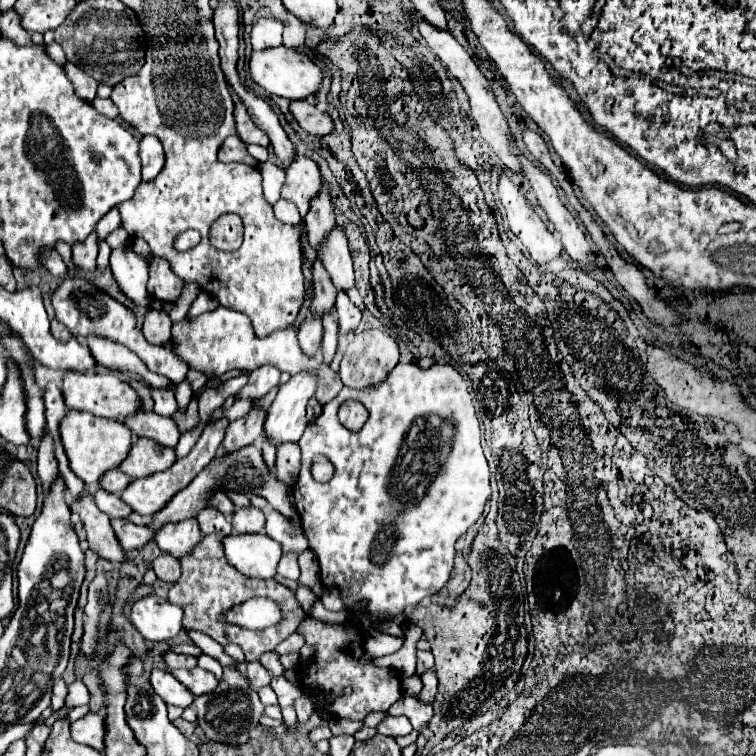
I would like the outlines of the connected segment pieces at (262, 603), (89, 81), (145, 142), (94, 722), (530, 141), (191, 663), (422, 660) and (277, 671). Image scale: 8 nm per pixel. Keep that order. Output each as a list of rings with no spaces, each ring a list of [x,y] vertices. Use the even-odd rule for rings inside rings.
[[[251,598],[223,612],[223,620],[249,630],[267,628],[281,620],[281,610],[271,598]]]
[[[67,62],[65,64],[65,72],[67,72],[67,78],[71,80],[73,88],[75,88],[75,94],[87,102],[91,102],[95,98],[95,92],[97,92],[97,84],[91,76],[87,76],[81,68],[77,68],[75,64]]]
[[[143,136],[139,142],[139,158],[141,158],[141,178],[143,182],[153,180],[163,164],[165,164],[165,156],[163,156],[163,148],[159,144],[159,140],[155,136]]]
[[[89,712],[83,718],[71,722],[71,736],[79,744],[87,744],[95,750],[103,750],[103,714]]]
[[[533,130],[523,132],[523,142],[525,142],[527,150],[533,154],[533,158],[539,160],[545,168],[557,168],[557,166],[553,164],[551,156],[549,156],[549,148],[547,148],[545,140],[543,140],[537,132],[533,132]]]
[[[163,652],[163,662],[167,664],[167,668],[195,668],[197,666],[197,658],[195,656],[187,656],[187,654],[175,654],[175,652]]]
[[[417,650],[417,674],[421,674],[421,670],[429,670],[433,668],[433,654],[425,652],[425,650]]]
[[[265,652],[265,654],[259,658],[259,662],[261,662],[269,672],[273,672],[275,676],[281,676],[281,674],[283,674],[283,666],[281,666],[281,662],[279,662],[279,654],[277,654],[277,652]]]

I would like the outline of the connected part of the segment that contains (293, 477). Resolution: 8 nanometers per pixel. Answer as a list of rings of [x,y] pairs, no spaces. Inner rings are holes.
[[[291,442],[291,444],[281,444],[277,448],[277,462],[275,462],[275,476],[283,482],[293,486],[299,478],[299,468],[301,468],[301,448]]]

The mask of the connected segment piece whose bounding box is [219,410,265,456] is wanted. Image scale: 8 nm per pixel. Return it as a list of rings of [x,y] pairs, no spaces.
[[[253,410],[249,416],[231,422],[227,426],[227,434],[225,434],[225,440],[219,450],[223,454],[219,454],[219,456],[237,452],[237,450],[253,444],[263,434],[263,420],[265,420],[265,414],[259,410]]]

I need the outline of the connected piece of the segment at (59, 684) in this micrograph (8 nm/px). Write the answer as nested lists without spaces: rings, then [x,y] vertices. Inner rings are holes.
[[[62,678],[57,679],[53,685],[51,698],[51,706],[54,711],[57,711],[64,706],[67,694],[68,685]]]

